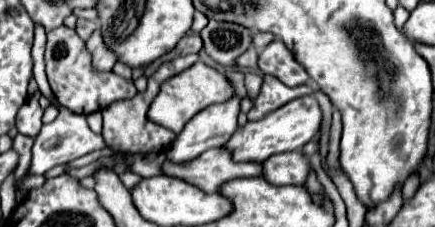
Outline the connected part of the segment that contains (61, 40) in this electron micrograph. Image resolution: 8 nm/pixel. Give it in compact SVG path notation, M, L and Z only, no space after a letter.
M57 27L47 33L47 49L45 49L45 71L49 85L53 89L53 95L57 101L67 107L73 113L89 115L95 111L103 111L115 101L131 99L137 95L137 89L133 85L133 79L123 79L115 75L113 71L95 71L91 65L91 53L85 47L85 41L79 39L79 35L69 27Z

